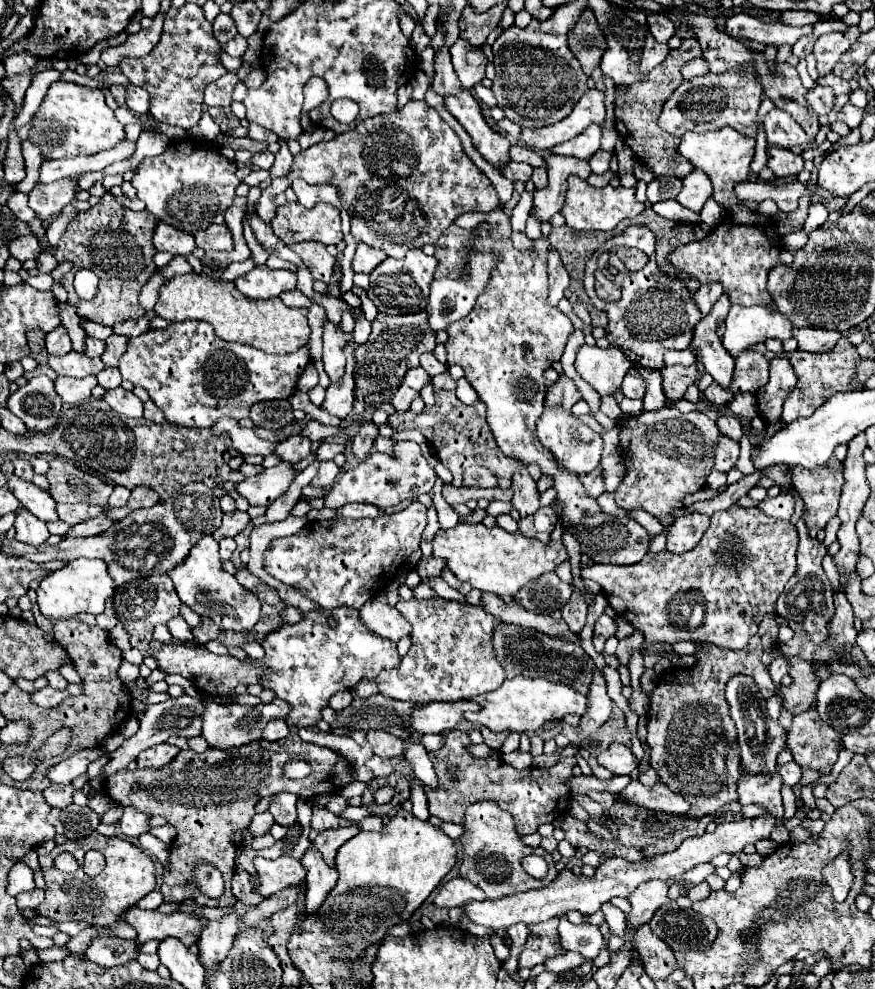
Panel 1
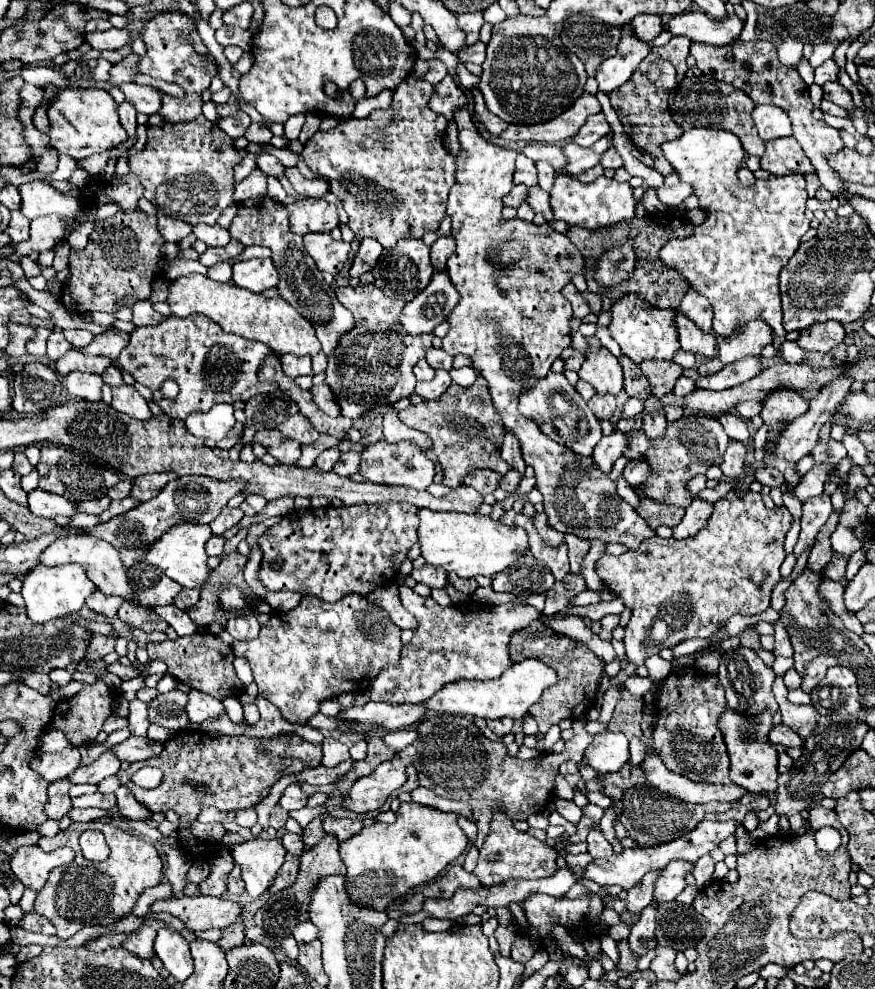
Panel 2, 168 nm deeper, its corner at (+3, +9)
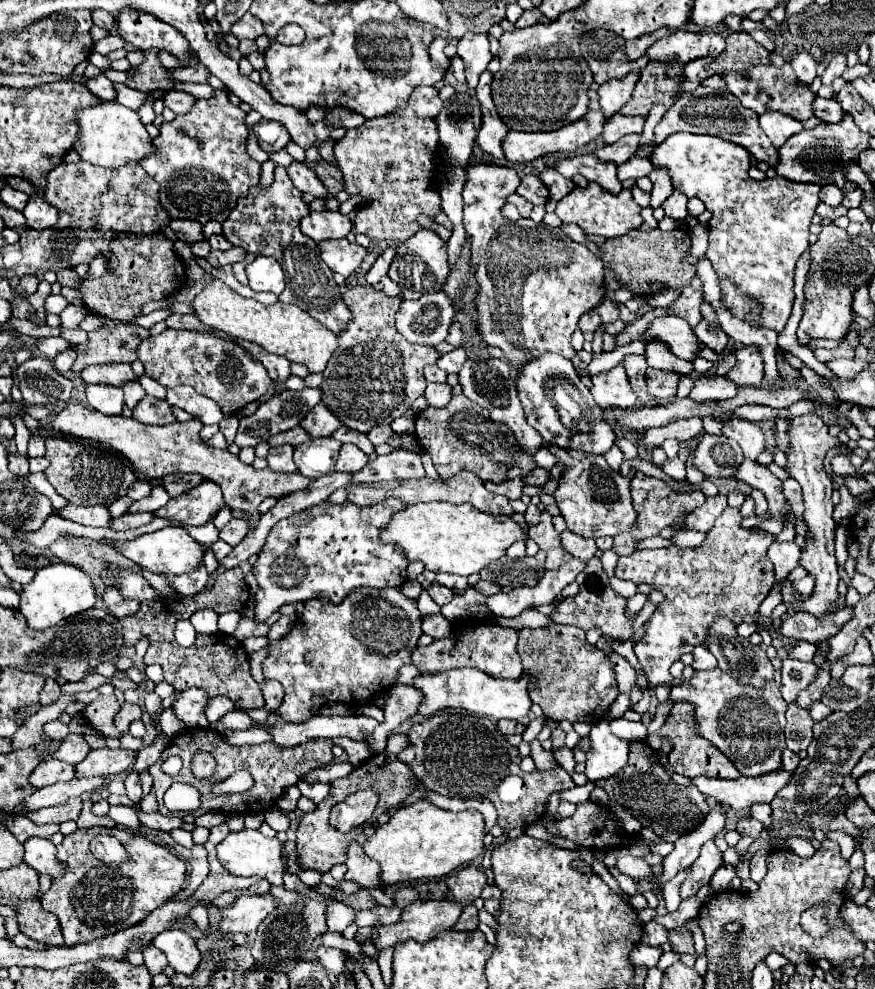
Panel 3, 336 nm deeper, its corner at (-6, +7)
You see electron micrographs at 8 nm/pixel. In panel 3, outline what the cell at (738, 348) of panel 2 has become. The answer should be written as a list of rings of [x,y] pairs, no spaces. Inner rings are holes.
[[[742,345],[734,351],[736,365],[728,371],[728,377],[738,385],[758,385],[764,379],[764,361],[756,345]]]

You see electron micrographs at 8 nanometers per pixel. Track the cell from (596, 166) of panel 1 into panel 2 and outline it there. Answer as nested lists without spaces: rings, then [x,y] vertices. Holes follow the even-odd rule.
[[[611,147],[611,149],[607,149],[605,155],[601,157],[601,165],[603,165],[605,169],[619,169],[619,167],[623,167],[623,159],[621,159],[621,155],[617,153],[617,149]]]

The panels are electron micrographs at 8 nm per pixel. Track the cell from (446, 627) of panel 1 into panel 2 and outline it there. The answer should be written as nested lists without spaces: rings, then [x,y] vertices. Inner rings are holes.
[[[401,585],[399,587],[401,603],[407,611],[411,611],[419,619],[419,629],[415,631],[415,637],[411,643],[401,651],[401,661],[399,665],[393,665],[391,669],[383,669],[379,677],[371,685],[371,701],[383,701],[391,705],[403,705],[403,703],[423,703],[429,697],[433,697],[445,683],[453,683],[459,679],[497,679],[503,671],[511,667],[509,659],[509,639],[511,633],[525,629],[531,621],[537,621],[541,617],[541,611],[537,611],[531,605],[517,605],[517,603],[507,603],[507,605],[487,605],[487,603],[459,603],[441,607],[435,603],[431,597],[419,597],[411,587]]]

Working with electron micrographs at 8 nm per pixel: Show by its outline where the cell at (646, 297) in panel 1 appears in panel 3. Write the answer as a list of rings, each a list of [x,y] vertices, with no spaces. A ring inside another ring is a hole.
[[[648,341],[646,343],[646,361],[648,367],[656,367],[656,369],[664,369],[664,371],[676,371],[680,375],[688,375],[692,373],[692,363],[678,359],[666,343],[662,341]]]

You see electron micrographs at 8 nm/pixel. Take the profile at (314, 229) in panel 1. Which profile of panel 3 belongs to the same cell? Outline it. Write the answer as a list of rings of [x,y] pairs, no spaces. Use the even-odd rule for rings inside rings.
[[[310,211],[300,221],[300,227],[302,233],[312,237],[314,241],[340,239],[352,231],[352,221],[340,211]]]

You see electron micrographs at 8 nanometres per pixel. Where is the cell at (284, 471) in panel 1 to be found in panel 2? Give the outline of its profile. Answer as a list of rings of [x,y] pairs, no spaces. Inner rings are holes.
[[[197,475],[179,477],[177,481],[171,481],[155,499],[139,503],[135,509],[117,515],[111,521],[101,523],[87,531],[97,539],[111,543],[119,551],[123,565],[131,567],[143,559],[145,543],[153,543],[157,537],[161,537],[161,533],[165,533],[177,523],[205,523],[205,525],[211,523],[217,517],[217,513],[227,505],[227,501],[241,491],[243,481],[217,481],[211,477],[197,477]]]

